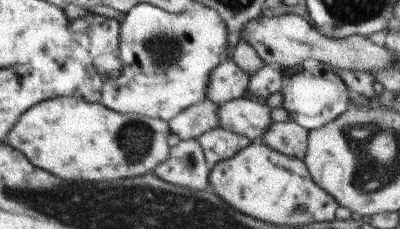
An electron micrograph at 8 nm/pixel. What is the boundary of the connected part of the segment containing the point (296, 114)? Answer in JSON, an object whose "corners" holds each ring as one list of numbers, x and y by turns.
{"corners":[[306,63,302,70,285,79,283,87,283,108,289,111,291,118,306,131,317,128,327,121,345,112,351,102,350,90,332,69,331,65,323,63]]}

